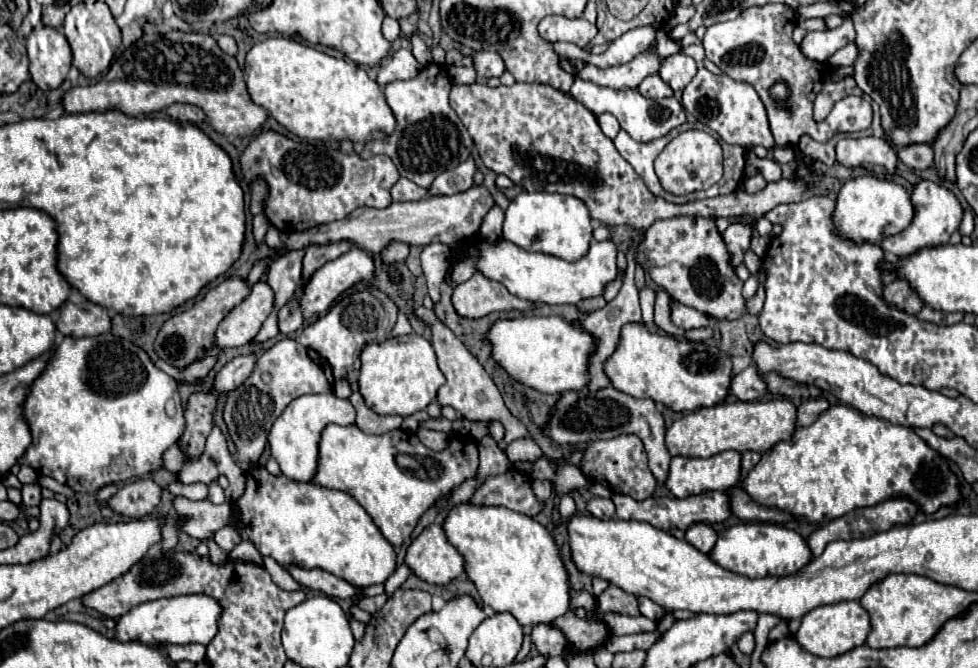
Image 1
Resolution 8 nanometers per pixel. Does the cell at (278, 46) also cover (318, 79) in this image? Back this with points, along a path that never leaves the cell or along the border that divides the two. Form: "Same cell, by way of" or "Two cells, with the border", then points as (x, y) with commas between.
Same cell, by way of (295, 59)

